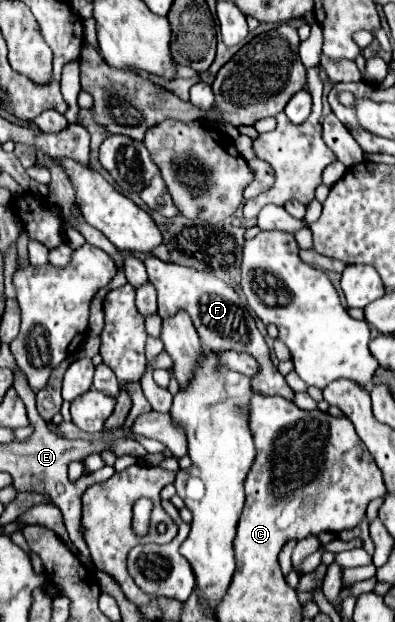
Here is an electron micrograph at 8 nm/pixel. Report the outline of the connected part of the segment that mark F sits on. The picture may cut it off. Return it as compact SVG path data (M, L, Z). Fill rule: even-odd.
M148 256L144 260L144 266L148 270L150 284L156 288L158 294L158 314L162 320L174 316L176 312L184 310L192 318L192 324L196 326L196 332L202 340L202 346L208 352L222 352L222 350L236 350L236 352L246 352L256 358L258 362L258 372L252 376L250 384L254 392L260 394L278 394L288 400L292 400L292 390L288 388L284 376L276 370L276 366L270 360L270 350L256 328L252 312L240 302L238 294L234 288L230 288L224 280L212 276L210 272L200 272L194 268L184 268L180 264L168 264L158 260L156 256Z

